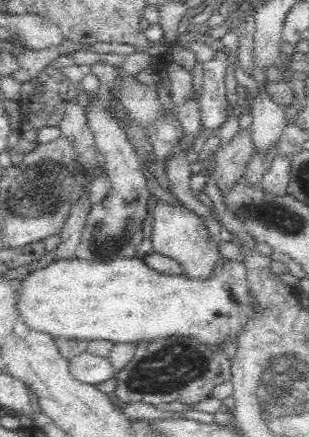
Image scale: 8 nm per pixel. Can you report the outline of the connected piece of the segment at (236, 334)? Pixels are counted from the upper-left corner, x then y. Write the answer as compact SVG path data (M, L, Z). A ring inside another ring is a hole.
M141 256L111 259L110 262L88 261L80 258L72 258L68 260L58 260L51 262L49 266L37 269L33 273L26 276L25 281L18 288L20 294L20 308L22 312L22 319L30 324L34 330L45 331L50 336L63 336L64 338L77 338L78 340L106 340L111 343L139 343L152 342L153 340L172 338L192 338L198 340L206 348L218 352L223 351L228 346L228 340L234 343L242 338L242 335L249 328L250 322L261 320L262 314L265 310L262 309L262 298L253 290L253 283L249 281L249 273L243 263L234 260L220 259L215 263L215 266L207 272L206 275L192 275L186 274L185 271L180 271L178 274L170 274L168 271L154 270L150 264L146 263Z

